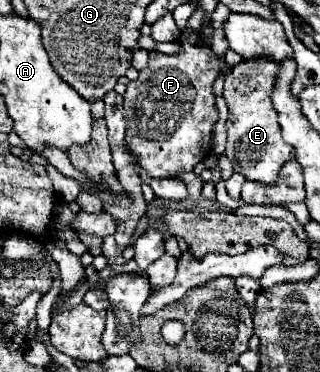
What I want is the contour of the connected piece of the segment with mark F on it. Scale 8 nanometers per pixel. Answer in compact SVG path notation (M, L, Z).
M201 39L181 41L181 53L163 55L151 51L149 65L139 71L139 79L127 85L125 121L127 145L139 155L139 167L153 179L175 177L177 173L193 171L211 153L211 135L217 121L213 81L219 73L229 73L229 65L215 57L209 45Z

